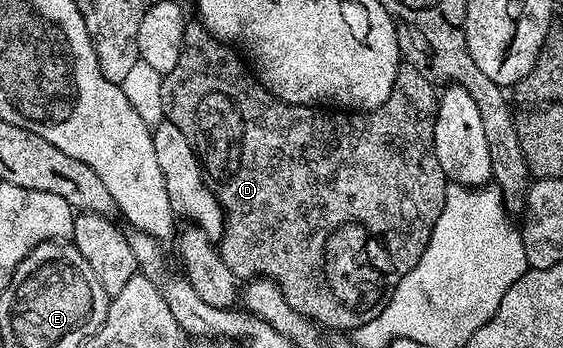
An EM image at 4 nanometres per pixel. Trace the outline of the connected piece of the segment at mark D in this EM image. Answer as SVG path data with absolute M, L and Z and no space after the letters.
M198 19L188 20L183 27L183 46L181 47L181 56L177 59L177 64L173 67L173 71L162 74L163 82L161 83L161 103L163 104L163 116L166 120L173 123L173 127L177 127L177 131L181 131L181 135L185 135L185 139L195 149L195 156L199 159L199 164L205 170L205 176L213 186L215 198L219 201L219 206L223 209L223 236L217 242L217 248L221 259L225 263L225 267L229 267L229 271L233 271L233 275L240 279L254 279L257 277L268 277L273 283L277 283L277 287L285 295L285 299L289 303L289 307L293 307L298 313L302 314L316 326L324 325L327 329L349 329L356 331L363 324L369 323L370 320L376 319L381 311L387 305L387 298L391 296L391 292L397 287L397 283L404 277L412 267L421 259L421 255L425 251L425 247L431 238L433 227L437 223L437 219L441 215L441 211L445 207L445 199L447 198L448 179L445 171L441 171L441 163L437 163L437 151L435 150L435 120L437 119L437 111L439 110L439 93L433 84L432 78L426 72L423 73L415 65L400 64L397 71L397 79L393 83L393 91L389 95L389 99L381 107L370 111L328 111L323 107L313 105L290 105L287 101L282 101L279 97L272 95L266 87L261 84L253 76L252 70L245 64L244 58L234 53L230 44L218 41L216 37L203 26L203 22Z

